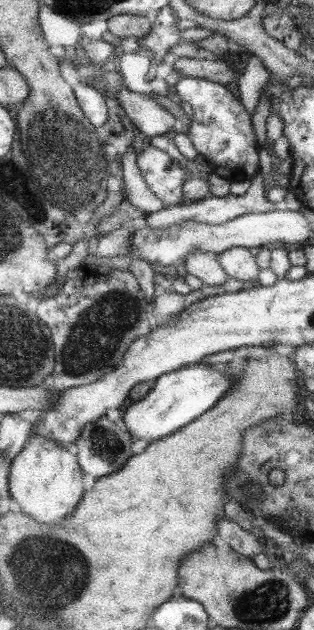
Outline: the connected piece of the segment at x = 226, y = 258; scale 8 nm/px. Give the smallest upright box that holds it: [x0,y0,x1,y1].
[219,247,260,281]

